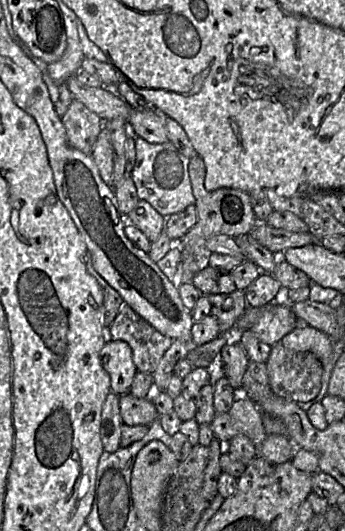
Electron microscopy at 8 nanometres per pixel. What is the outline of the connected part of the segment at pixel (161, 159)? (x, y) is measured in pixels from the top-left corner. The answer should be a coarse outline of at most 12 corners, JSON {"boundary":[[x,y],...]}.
{"boundary":[[135,136],[130,175],[164,217],[194,204],[190,158]]}

